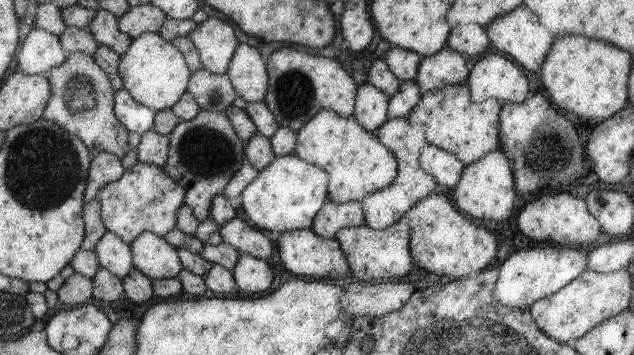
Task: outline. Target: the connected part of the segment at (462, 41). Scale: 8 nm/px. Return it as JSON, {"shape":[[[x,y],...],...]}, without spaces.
{"shape":[[[469,24],[469,26],[455,26],[449,31],[446,46],[451,50],[459,52],[459,54],[467,54],[467,56],[480,57],[487,48],[489,48],[490,40],[487,36],[485,28],[477,26],[477,24]]]}

